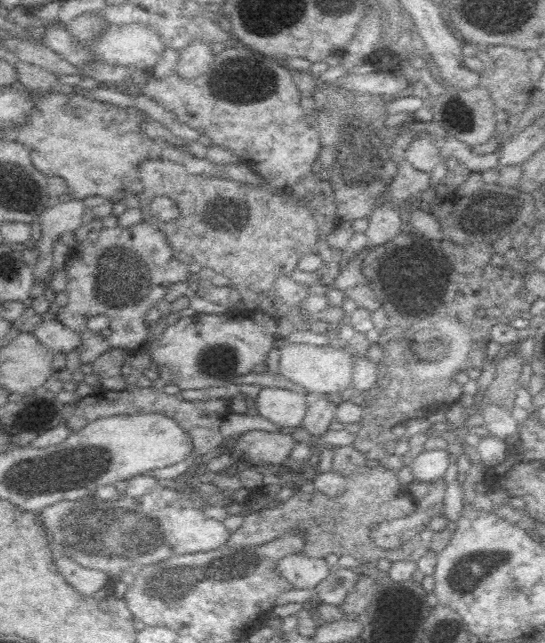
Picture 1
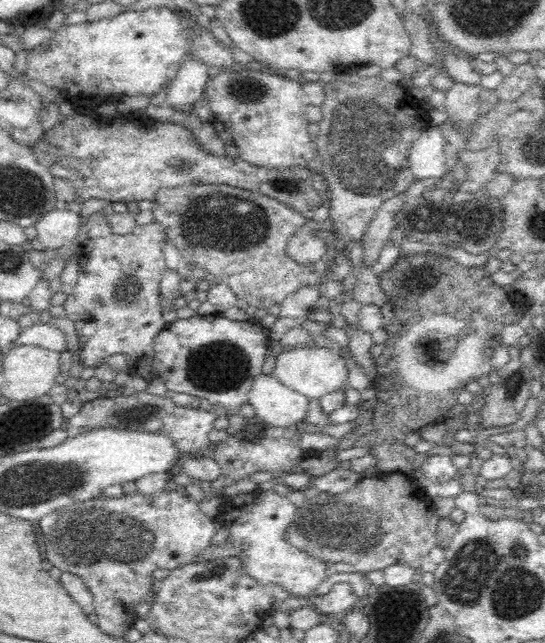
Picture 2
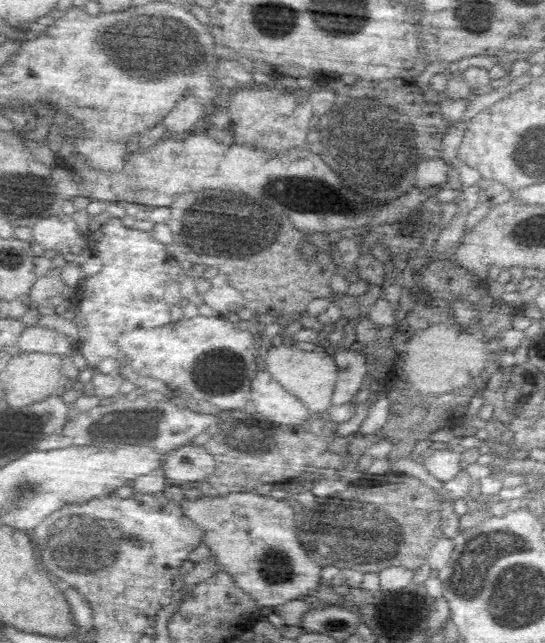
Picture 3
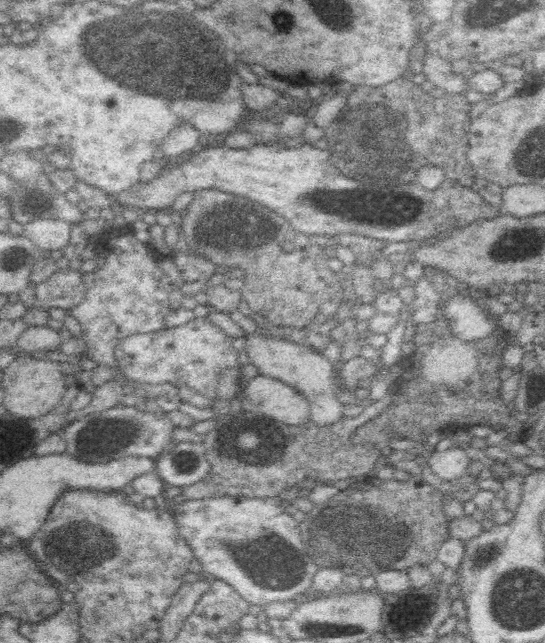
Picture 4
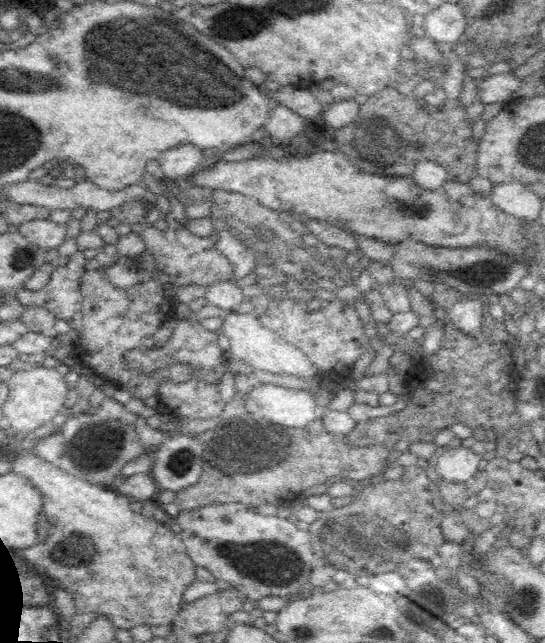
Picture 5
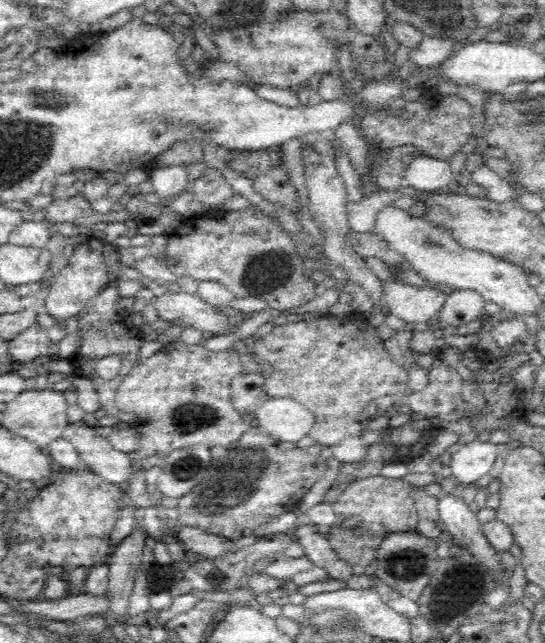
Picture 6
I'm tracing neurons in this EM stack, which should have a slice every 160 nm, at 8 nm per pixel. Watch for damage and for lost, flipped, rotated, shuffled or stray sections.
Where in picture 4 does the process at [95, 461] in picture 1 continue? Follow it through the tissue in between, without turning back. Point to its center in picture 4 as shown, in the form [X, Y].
[17, 502]

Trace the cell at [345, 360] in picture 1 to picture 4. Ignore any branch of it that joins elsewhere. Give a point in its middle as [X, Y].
[290, 361]

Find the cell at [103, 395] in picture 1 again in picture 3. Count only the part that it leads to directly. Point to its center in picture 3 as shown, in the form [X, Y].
[163, 425]

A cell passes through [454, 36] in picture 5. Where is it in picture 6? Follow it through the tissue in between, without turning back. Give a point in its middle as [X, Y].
[432, 51]

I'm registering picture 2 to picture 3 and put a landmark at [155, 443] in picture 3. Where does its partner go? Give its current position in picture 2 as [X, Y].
[155, 443]

